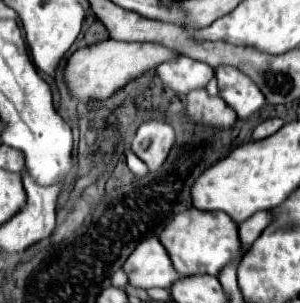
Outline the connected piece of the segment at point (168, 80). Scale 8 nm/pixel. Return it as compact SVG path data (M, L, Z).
M177 57L157 67L157 75L165 87L173 89L177 95L187 95L191 89L203 89L215 75L213 67L193 61L191 57Z

